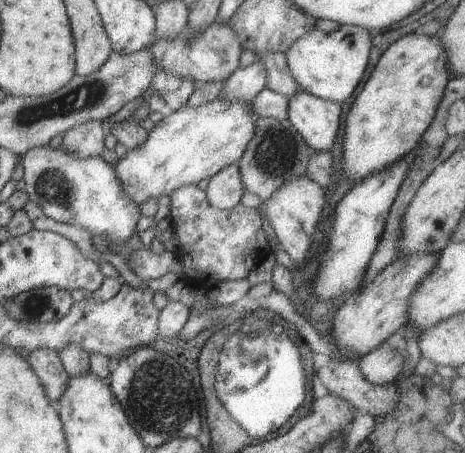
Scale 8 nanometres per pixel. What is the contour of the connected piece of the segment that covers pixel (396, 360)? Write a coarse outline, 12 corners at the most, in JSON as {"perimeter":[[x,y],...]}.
{"perimeter":[[379,345],[356,362],[372,385],[403,372],[403,357]]}

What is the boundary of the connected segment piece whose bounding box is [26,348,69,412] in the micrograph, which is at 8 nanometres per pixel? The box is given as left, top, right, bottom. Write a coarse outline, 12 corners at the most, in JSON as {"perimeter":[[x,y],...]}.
{"perimeter":[[31,349],[26,361],[58,412],[69,378],[59,356]]}

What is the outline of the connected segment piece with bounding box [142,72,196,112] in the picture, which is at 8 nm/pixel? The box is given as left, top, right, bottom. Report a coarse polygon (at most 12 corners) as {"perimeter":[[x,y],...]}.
{"perimeter":[[158,72],[142,94],[159,96],[166,111],[187,104],[196,86],[190,79]]}

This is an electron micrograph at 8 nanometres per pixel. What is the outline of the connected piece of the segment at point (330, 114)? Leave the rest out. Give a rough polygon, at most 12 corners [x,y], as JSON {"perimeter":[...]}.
{"perimeter":[[303,90],[287,120],[314,151],[329,150],[340,103]]}

